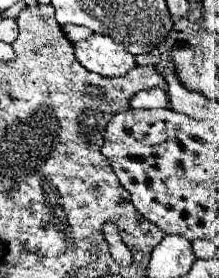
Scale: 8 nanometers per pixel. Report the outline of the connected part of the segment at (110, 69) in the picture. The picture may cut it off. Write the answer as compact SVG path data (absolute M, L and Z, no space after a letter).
M91 34L89 38L75 42L73 48L77 62L101 76L123 76L135 66L133 54L105 34Z

